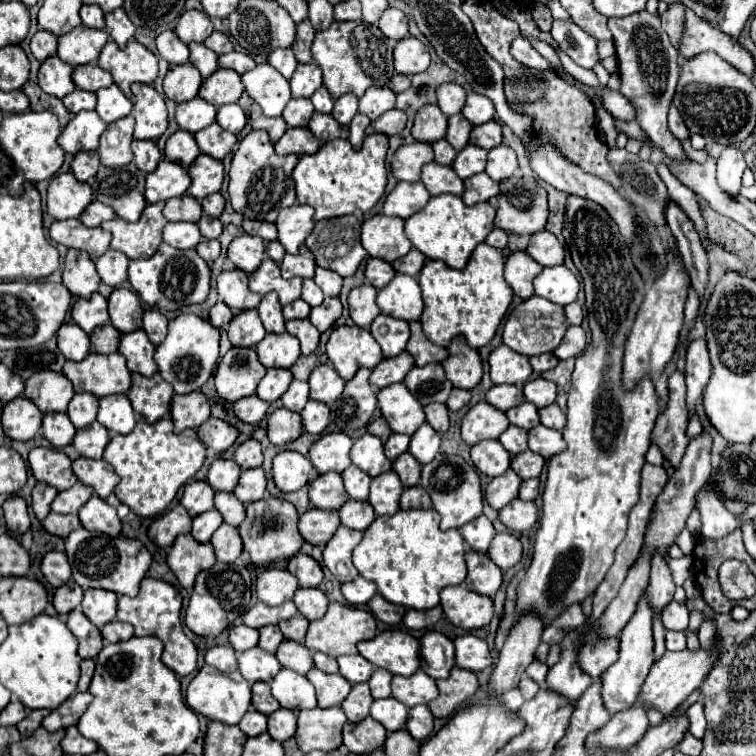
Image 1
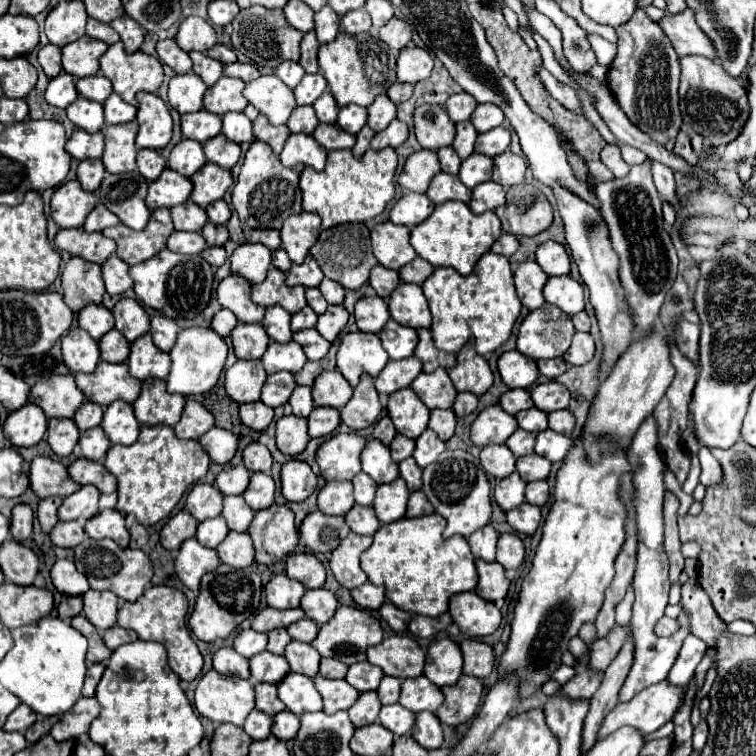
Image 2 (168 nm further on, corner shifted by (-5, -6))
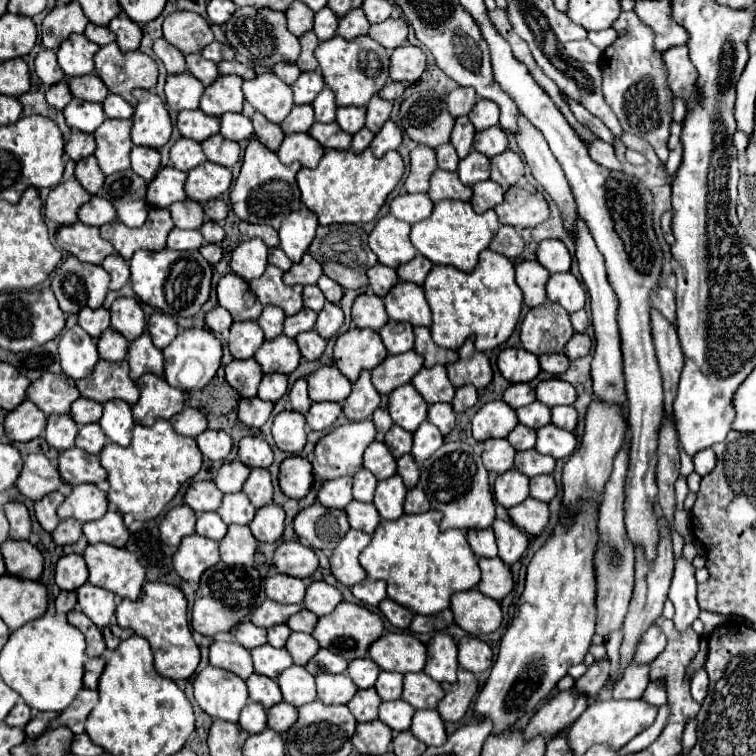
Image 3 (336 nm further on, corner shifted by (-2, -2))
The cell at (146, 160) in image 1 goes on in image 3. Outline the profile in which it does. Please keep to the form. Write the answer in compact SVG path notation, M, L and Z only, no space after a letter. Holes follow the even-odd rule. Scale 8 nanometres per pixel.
M134 146L130 152L130 164L138 176L150 182L160 170L160 152L146 146Z

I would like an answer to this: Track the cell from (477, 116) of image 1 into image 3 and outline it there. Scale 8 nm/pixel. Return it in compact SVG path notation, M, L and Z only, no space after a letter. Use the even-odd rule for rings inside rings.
M478 100L476 106L472 108L472 112L468 114L468 118L474 124L474 128L478 132L482 132L482 130L498 124L498 106L490 100Z

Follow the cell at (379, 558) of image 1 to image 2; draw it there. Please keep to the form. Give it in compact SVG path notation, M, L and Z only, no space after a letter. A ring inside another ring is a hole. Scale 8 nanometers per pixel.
M433 512L429 516L419 518L401 518L393 524L383 524L373 534L373 544L361 554L361 568L367 574L369 582L375 586L385 586L385 596L389 602L397 604L397 608L405 608L411 614L423 616L441 616L447 612L447 602L453 594L473 590L477 584L475 556L469 550L469 544L463 536L451 536L443 540L441 532L445 530L445 520Z

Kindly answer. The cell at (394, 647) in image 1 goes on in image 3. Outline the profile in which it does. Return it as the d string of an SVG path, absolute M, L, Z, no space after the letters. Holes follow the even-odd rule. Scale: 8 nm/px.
M384 634L368 648L370 658L386 672L422 672L426 664L426 646L412 634Z

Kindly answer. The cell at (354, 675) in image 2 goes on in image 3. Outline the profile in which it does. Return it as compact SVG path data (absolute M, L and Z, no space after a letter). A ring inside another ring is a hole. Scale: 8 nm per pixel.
M370 658L352 660L348 664L348 676L352 678L352 682L358 688L372 688L376 678L378 678L378 674L380 674L380 666Z

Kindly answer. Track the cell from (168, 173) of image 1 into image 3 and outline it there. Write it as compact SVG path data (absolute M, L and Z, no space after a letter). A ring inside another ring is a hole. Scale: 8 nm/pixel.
M170 166L162 168L156 174L156 178L148 184L148 194L146 194L148 204L154 208L168 208L178 200L186 200L184 182L186 182L184 172Z

